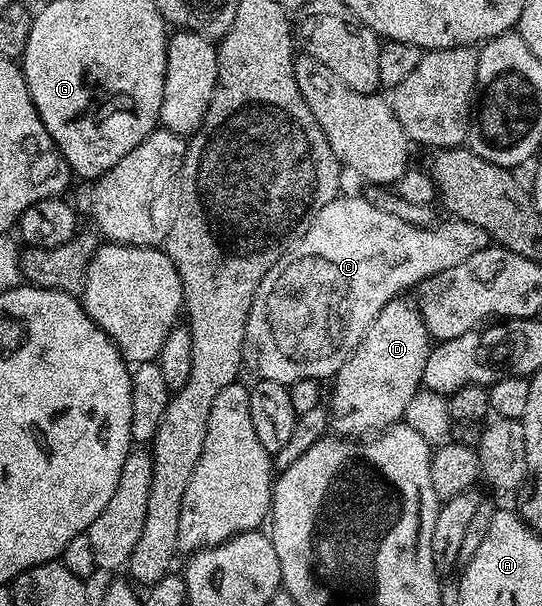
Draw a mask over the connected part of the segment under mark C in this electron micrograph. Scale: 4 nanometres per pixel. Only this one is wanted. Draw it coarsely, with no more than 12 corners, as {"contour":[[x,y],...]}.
{"contour":[[335,197],[264,275],[255,378],[333,378],[372,319],[491,244]]}

